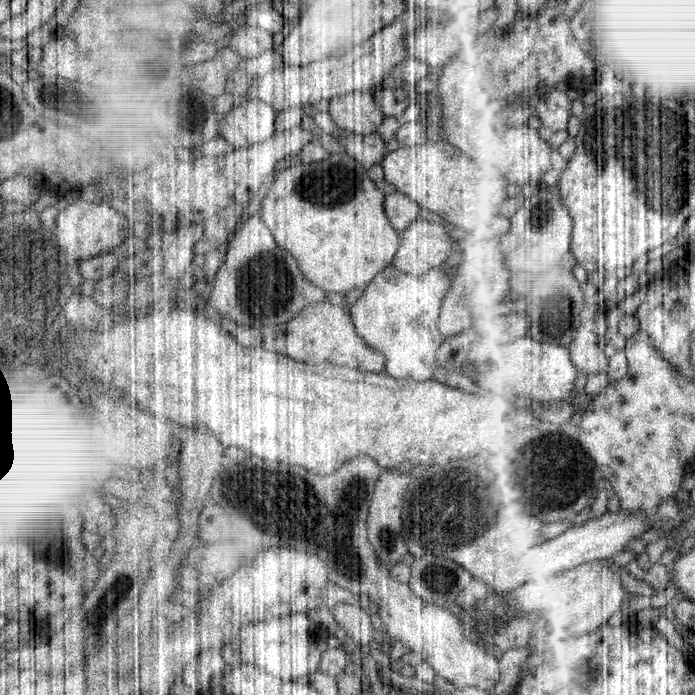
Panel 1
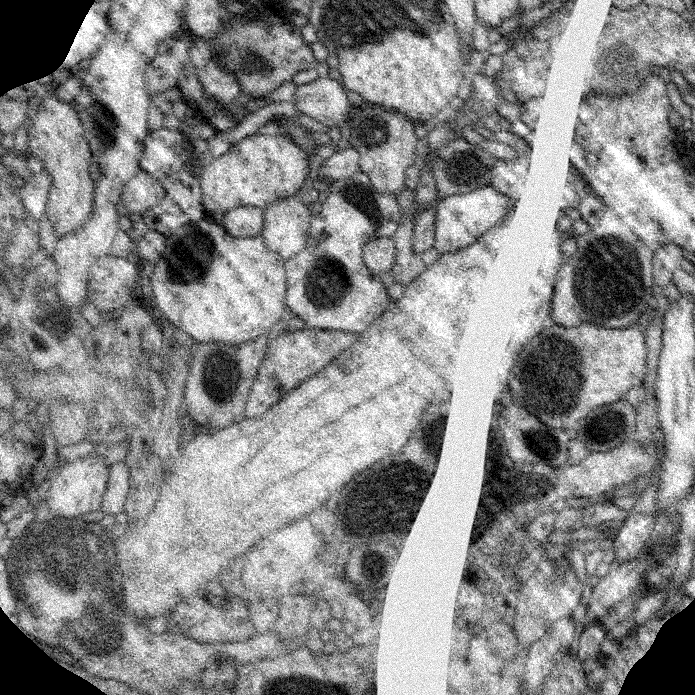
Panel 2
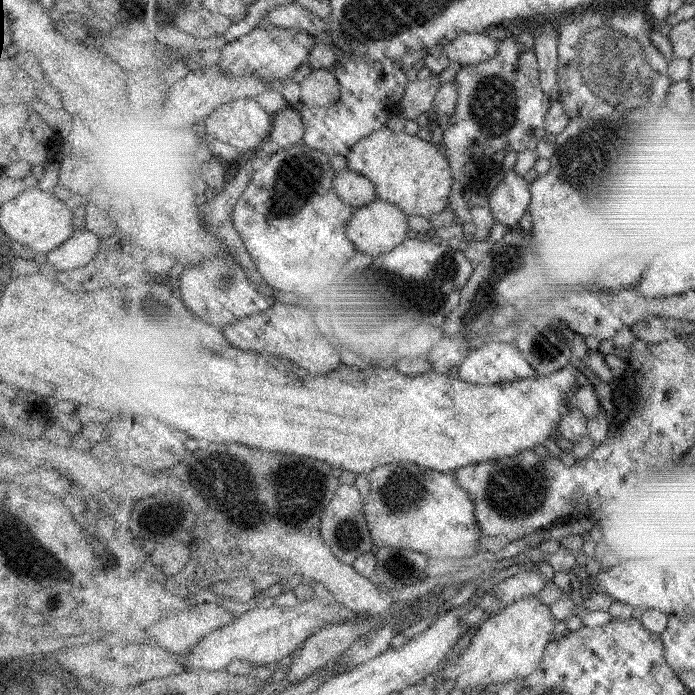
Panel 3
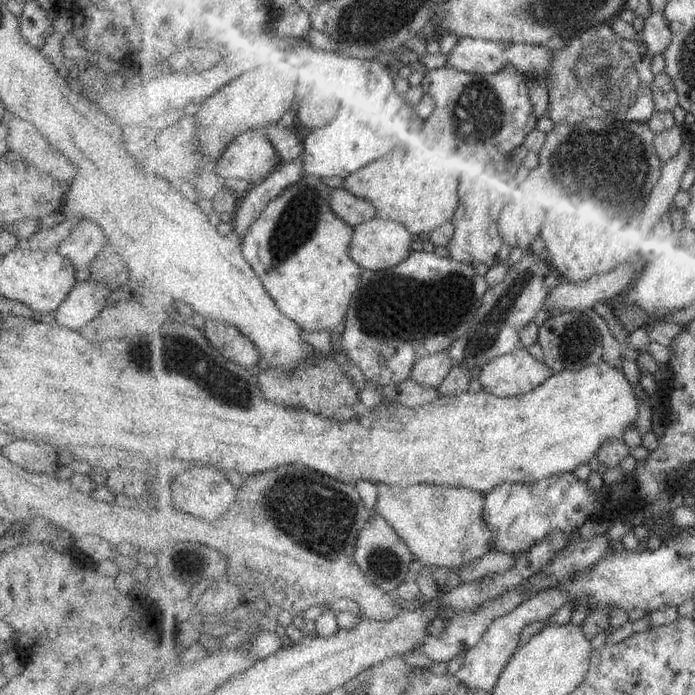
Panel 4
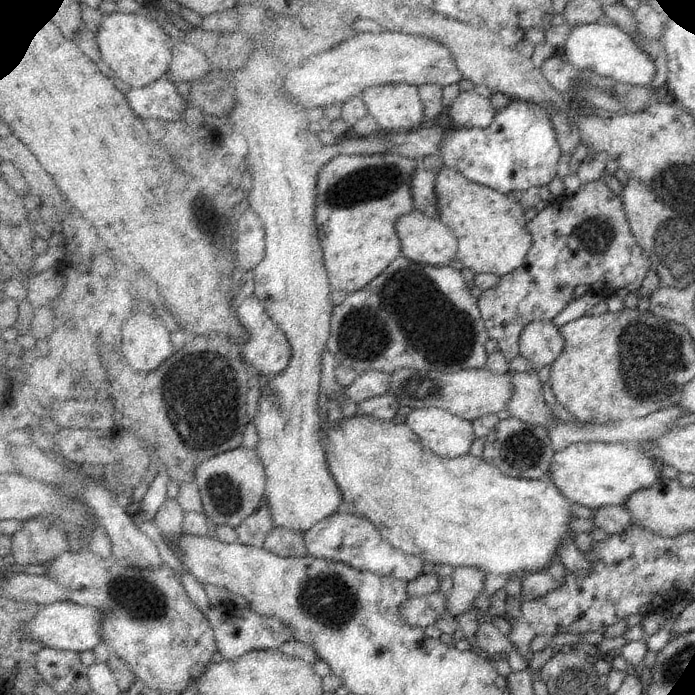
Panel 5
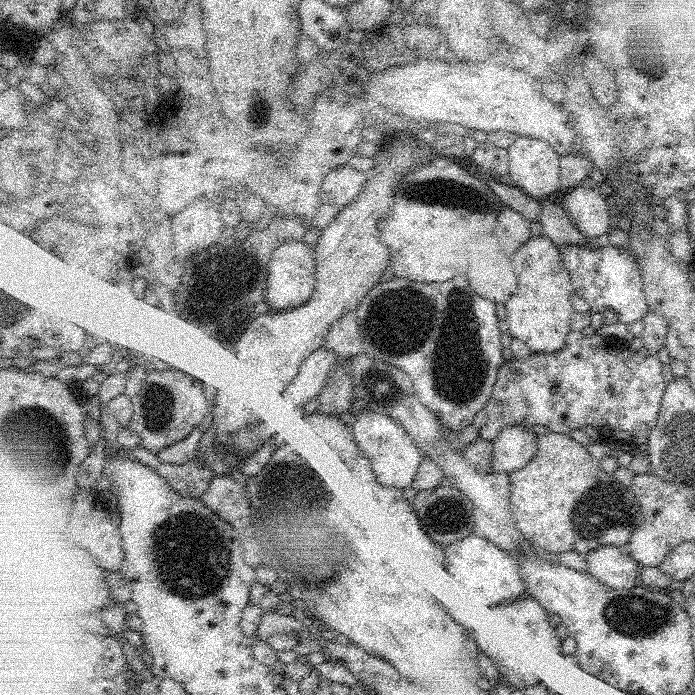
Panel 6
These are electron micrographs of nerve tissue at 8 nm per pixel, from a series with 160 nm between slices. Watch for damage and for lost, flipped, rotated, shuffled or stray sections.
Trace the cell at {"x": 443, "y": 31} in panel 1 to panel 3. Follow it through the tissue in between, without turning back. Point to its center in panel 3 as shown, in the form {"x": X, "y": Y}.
{"x": 467, "y": 49}

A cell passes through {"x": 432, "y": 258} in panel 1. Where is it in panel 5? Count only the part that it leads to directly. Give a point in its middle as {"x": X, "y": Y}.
{"x": 430, "y": 241}

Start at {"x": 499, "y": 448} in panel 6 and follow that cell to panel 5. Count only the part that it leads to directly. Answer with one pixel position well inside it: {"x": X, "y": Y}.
{"x": 542, "y": 343}

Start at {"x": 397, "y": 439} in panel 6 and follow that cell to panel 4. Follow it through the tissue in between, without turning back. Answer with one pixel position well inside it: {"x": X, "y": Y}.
{"x": 516, "y": 373}

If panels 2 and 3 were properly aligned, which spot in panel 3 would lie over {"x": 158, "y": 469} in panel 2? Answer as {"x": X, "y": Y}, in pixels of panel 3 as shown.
{"x": 114, "y": 279}

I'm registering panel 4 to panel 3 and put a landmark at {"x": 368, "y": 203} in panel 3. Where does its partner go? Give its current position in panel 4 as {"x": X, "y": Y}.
{"x": 379, "y": 230}

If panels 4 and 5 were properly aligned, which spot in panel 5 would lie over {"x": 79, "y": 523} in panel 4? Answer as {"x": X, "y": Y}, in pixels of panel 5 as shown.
{"x": 20, "y": 270}

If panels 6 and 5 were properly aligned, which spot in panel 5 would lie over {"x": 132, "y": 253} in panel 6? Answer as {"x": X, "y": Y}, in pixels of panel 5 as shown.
{"x": 114, "y": 417}

